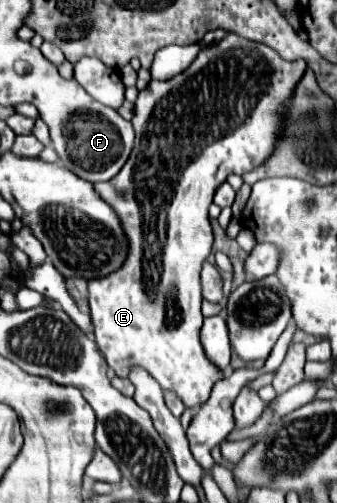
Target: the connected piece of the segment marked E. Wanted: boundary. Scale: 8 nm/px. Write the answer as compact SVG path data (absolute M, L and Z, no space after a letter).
M227 33L219 43L203 47L183 73L167 81L153 79L147 89L139 91L133 111L135 147L117 177L95 185L95 191L119 213L131 241L123 269L89 281L95 339L117 377L129 377L133 367L143 367L163 391L175 393L189 409L201 407L209 399L213 385L223 379L223 371L207 359L199 339L203 325L199 273L213 245L207 209L215 189L229 173L241 175L271 155L281 129L283 101L291 95L305 69L305 59L287 61L265 43Z

